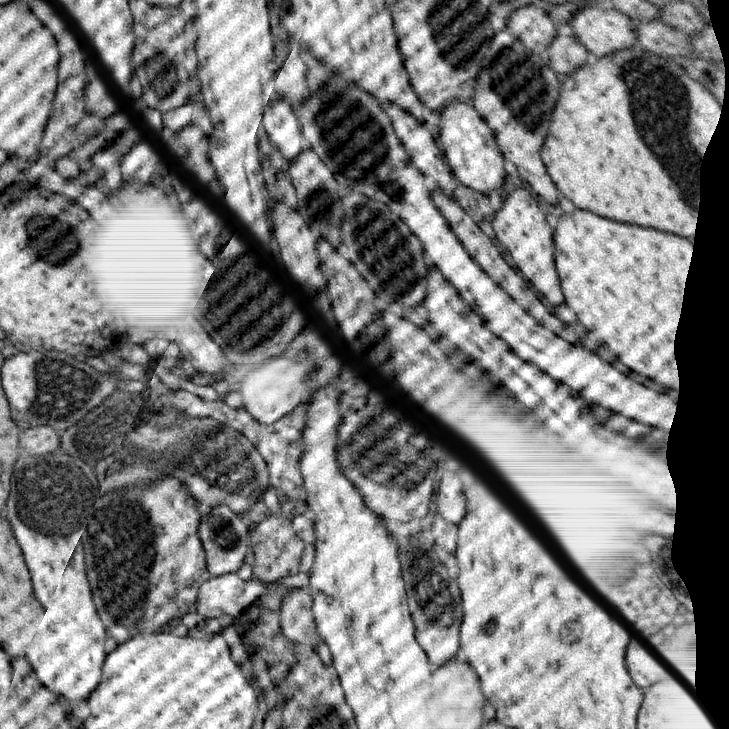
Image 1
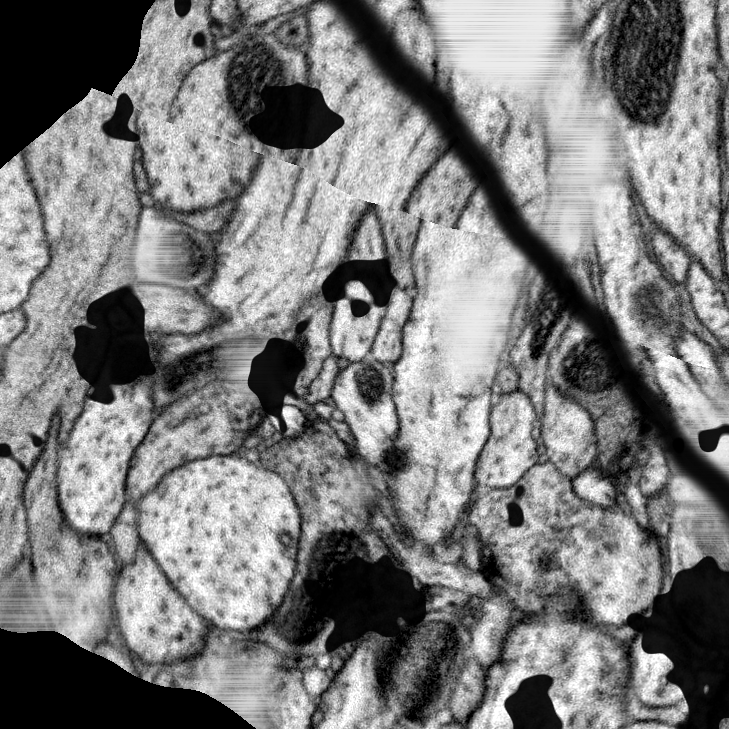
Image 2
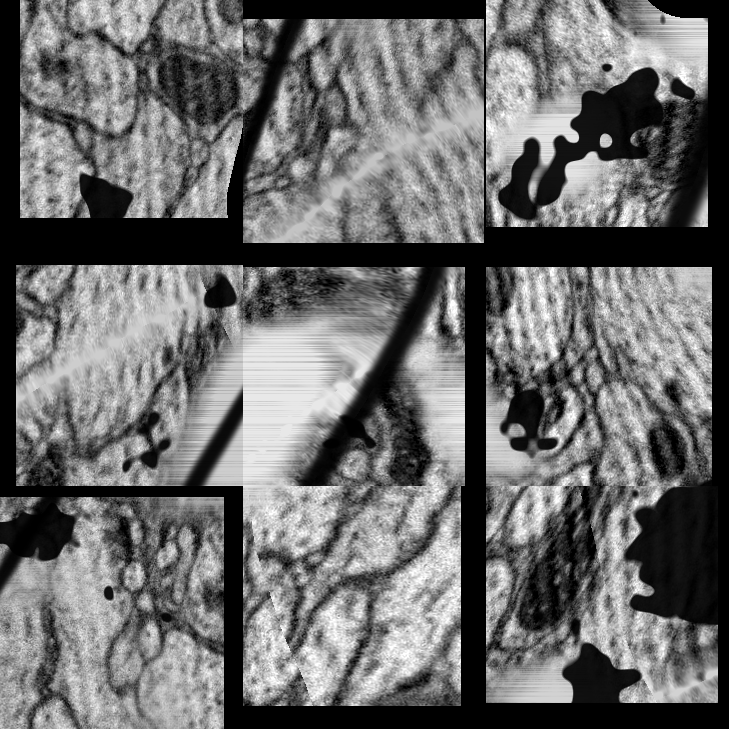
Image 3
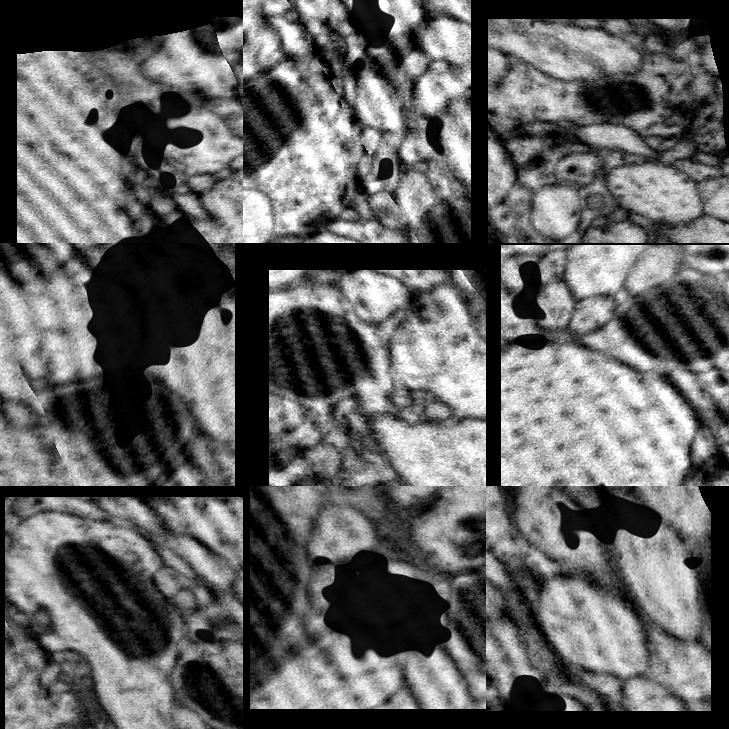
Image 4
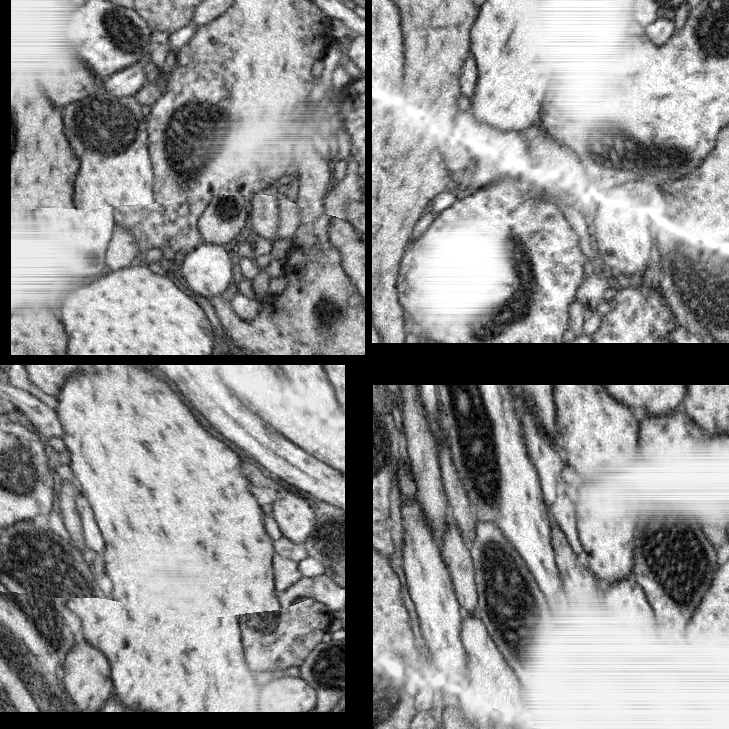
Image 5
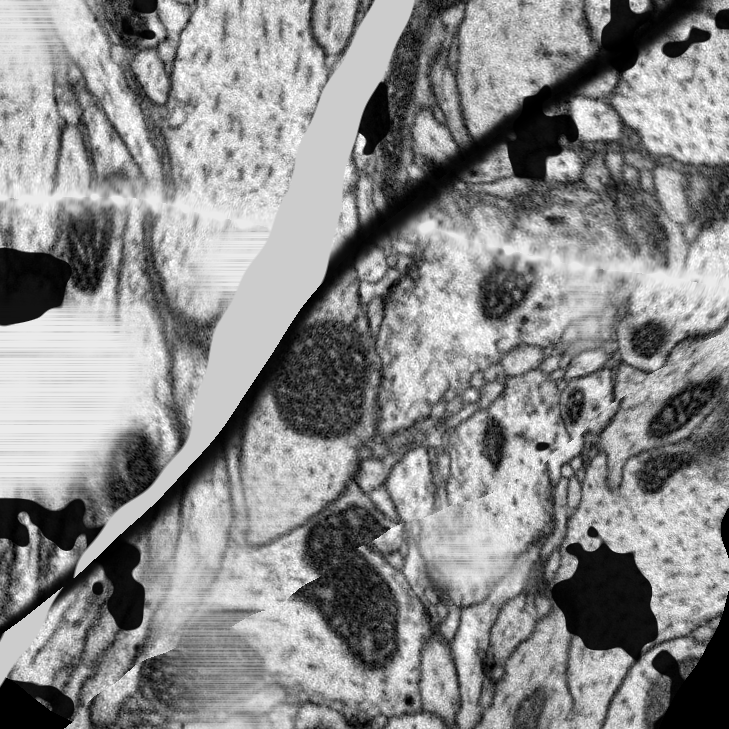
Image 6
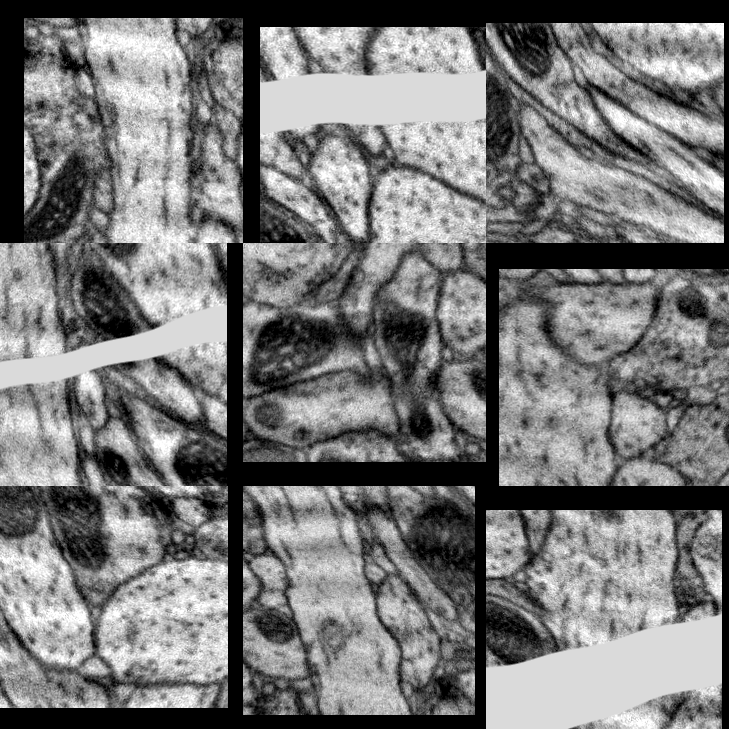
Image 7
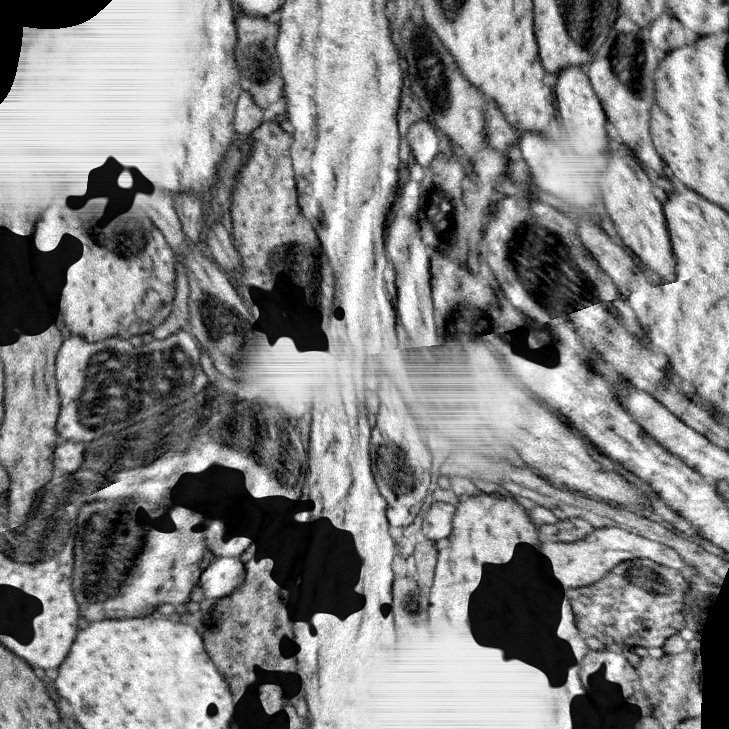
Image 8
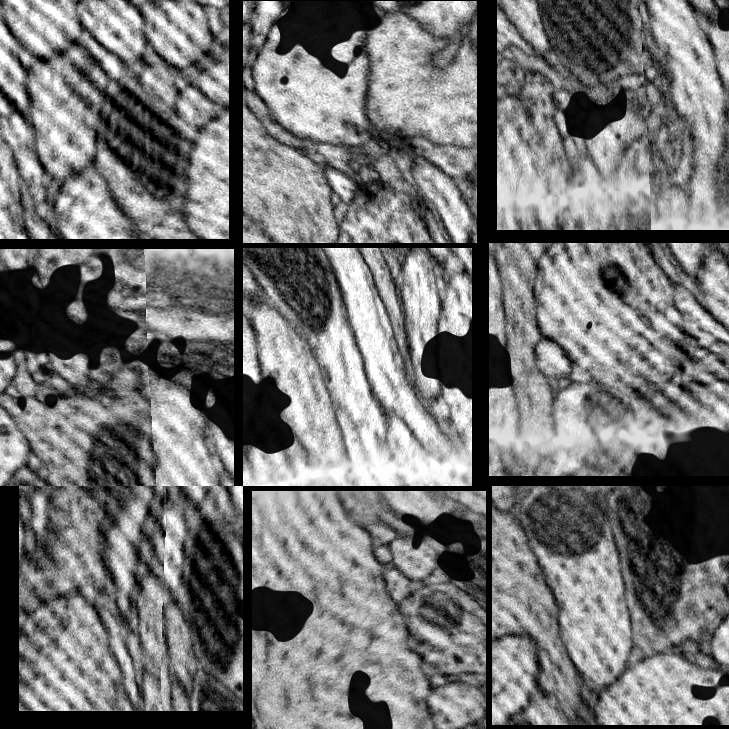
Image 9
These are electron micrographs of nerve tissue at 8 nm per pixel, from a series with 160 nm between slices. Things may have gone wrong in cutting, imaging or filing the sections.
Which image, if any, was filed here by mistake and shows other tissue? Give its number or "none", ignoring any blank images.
4

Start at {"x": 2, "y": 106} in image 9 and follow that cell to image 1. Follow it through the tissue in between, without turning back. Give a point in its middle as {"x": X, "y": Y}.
{"x": 413, "y": 135}

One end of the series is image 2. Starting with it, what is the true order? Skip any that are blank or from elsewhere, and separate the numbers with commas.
2, 7, 8, 1, 9, 5, 6, 3

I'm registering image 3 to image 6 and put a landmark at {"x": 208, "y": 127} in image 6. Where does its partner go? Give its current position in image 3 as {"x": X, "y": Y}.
{"x": 112, "y": 270}

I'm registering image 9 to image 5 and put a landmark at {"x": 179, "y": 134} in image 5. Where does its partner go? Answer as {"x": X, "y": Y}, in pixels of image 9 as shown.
{"x": 643, "y": 503}

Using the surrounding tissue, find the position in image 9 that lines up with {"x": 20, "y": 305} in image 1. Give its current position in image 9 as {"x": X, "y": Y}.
{"x": 572, "y": 339}

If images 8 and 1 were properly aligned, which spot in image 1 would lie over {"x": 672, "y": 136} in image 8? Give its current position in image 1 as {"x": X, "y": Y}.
{"x": 554, "y": 138}

